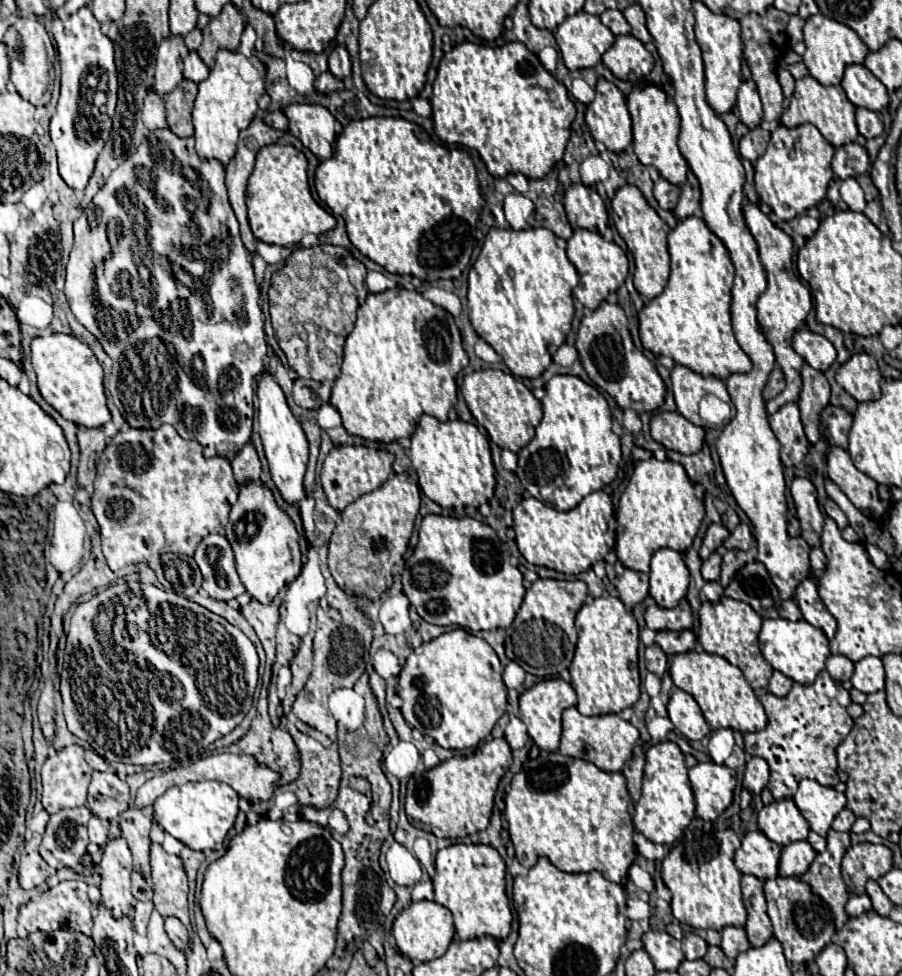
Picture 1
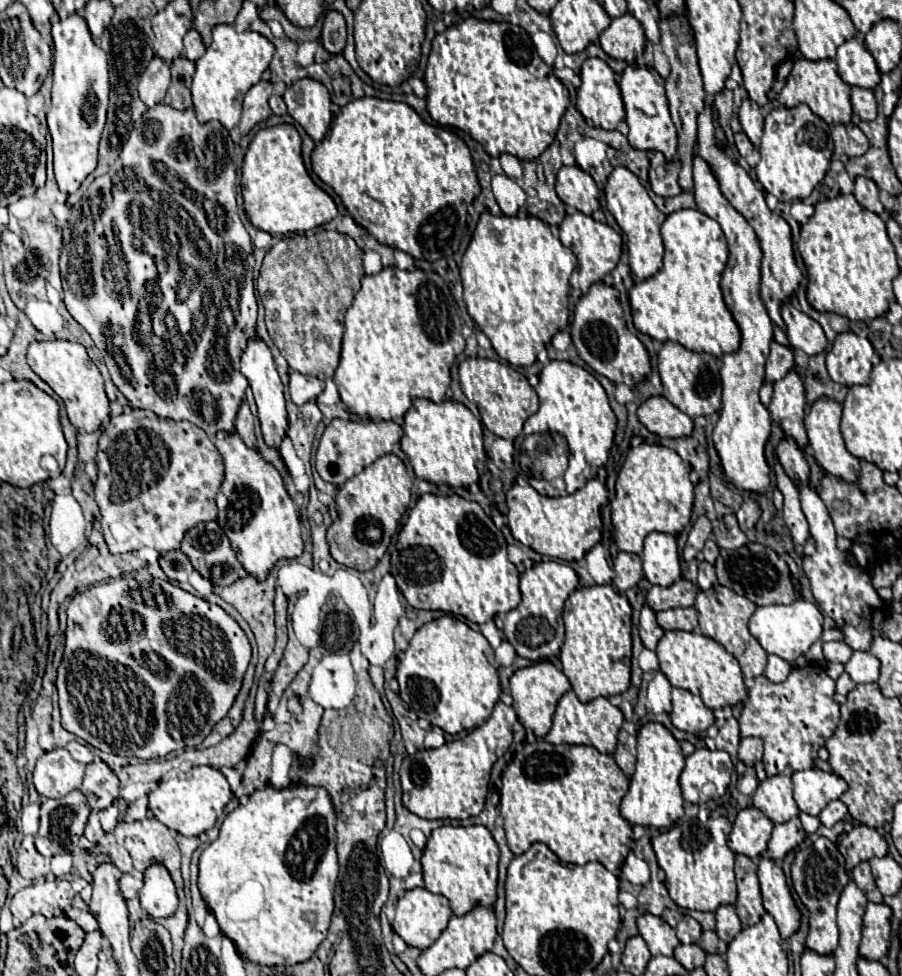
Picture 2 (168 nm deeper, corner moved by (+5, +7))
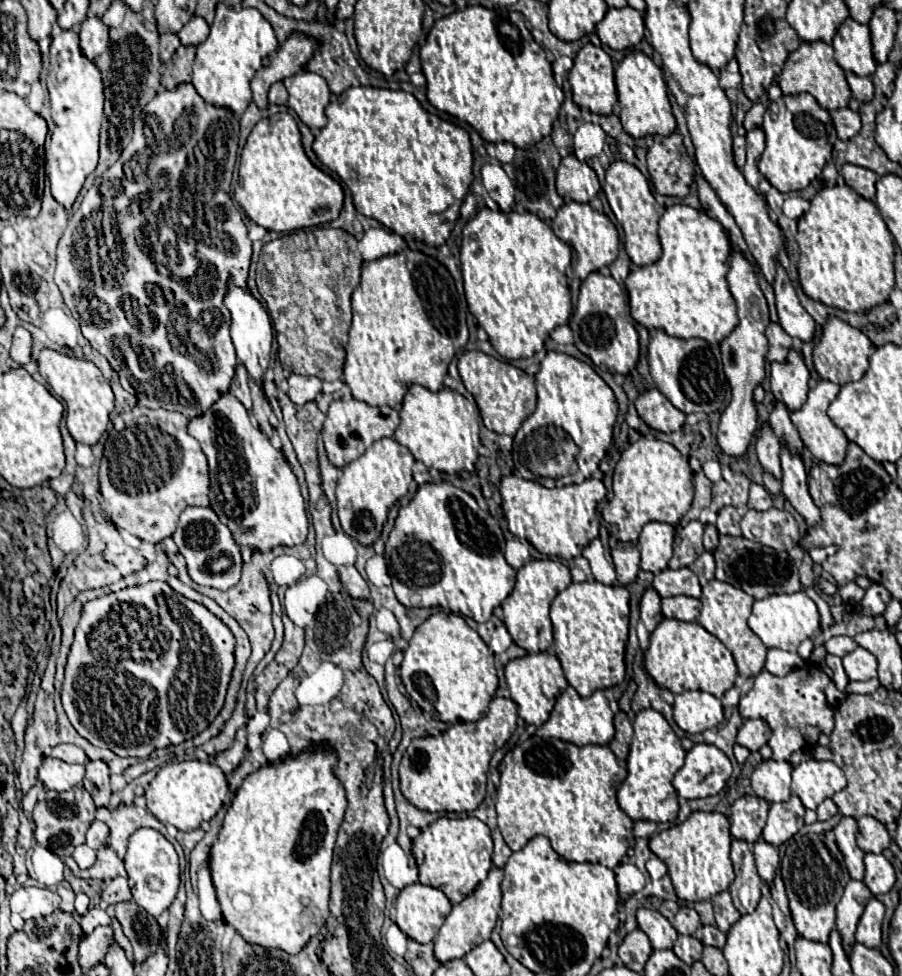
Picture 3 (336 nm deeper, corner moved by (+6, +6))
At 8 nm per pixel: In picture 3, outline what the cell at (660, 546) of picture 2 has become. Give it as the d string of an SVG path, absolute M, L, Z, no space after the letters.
M652 521L646 523L640 539L638 549L642 555L642 569L658 575L660 571L668 569L668 561L672 559L672 545L674 545L674 527L668 523Z

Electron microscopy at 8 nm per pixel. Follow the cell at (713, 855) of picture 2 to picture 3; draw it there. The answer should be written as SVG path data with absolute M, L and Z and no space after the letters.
M694 811L684 823L650 837L648 845L650 851L666 863L674 891L682 901L710 901L720 891L728 891L734 881L730 861L730 823L722 813Z

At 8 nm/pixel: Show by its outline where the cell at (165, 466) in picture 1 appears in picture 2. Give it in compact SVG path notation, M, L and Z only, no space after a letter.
M129 410L111 418L103 430L97 450L99 478L95 482L95 500L101 508L103 536L113 554L131 552L143 546L169 552L181 544L185 530L197 522L217 520L215 496L221 486L221 454L213 446L211 438L191 422L175 422L171 418L159 418L151 410Z

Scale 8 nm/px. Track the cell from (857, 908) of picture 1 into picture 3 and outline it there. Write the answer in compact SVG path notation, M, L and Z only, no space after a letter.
M850 881L844 889L842 899L836 905L836 929L840 933L840 941L844 947L844 953L850 957L852 947L856 943L854 933L860 921L860 915L864 913L864 907L870 899L870 891L862 881Z

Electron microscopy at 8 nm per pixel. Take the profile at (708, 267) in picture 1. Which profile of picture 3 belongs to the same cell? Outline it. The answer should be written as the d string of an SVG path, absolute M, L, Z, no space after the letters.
M672 205L660 217L658 237L662 243L662 257L646 267L638 267L632 271L624 285L630 297L632 317L646 329L660 329L670 337L678 339L704 339L708 343L722 343L738 323L736 303L728 291L726 273L730 267L730 239L724 227L710 219L704 211L696 211L688 205Z

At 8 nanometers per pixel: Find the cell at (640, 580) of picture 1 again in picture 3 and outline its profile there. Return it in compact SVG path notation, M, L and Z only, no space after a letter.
M618 543L612 549L612 559L620 585L628 585L636 579L640 571L640 551L632 543Z

